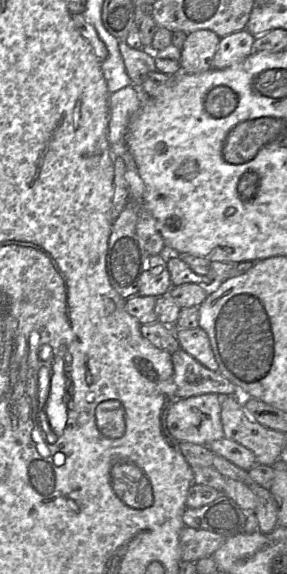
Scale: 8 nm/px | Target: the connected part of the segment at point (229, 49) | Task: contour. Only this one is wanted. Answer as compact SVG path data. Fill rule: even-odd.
M246 29L222 37L212 67L217 70L226 69L243 61L253 53L254 39Z

